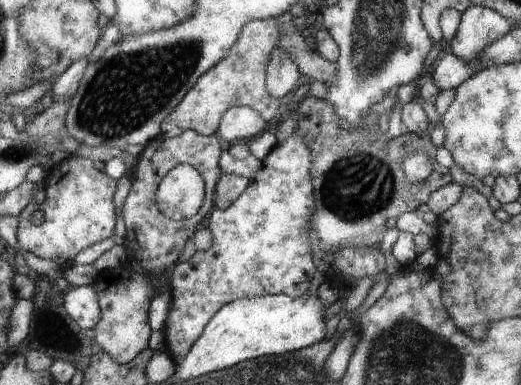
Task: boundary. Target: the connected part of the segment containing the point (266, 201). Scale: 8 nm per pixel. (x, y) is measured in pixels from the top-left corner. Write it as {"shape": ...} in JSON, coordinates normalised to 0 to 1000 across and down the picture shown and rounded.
{"shape":[[[562,345],[503,418],[499,444],[484,465],[472,496],[436,543],[409,543],[399,569],[399,595],[407,605],[407,642],[399,652],[376,655],[361,678],[342,681],[328,701],[324,740],[330,751],[330,797],[315,839],[319,912],[334,945],[345,943],[365,912],[372,886],[388,870],[395,839],[430,792],[472,771],[501,771],[547,764],[560,774],[583,769],[608,696],[601,683],[599,631],[591,616],[591,584],[603,548],[603,486],[595,460],[595,387],[583,356]]]}

